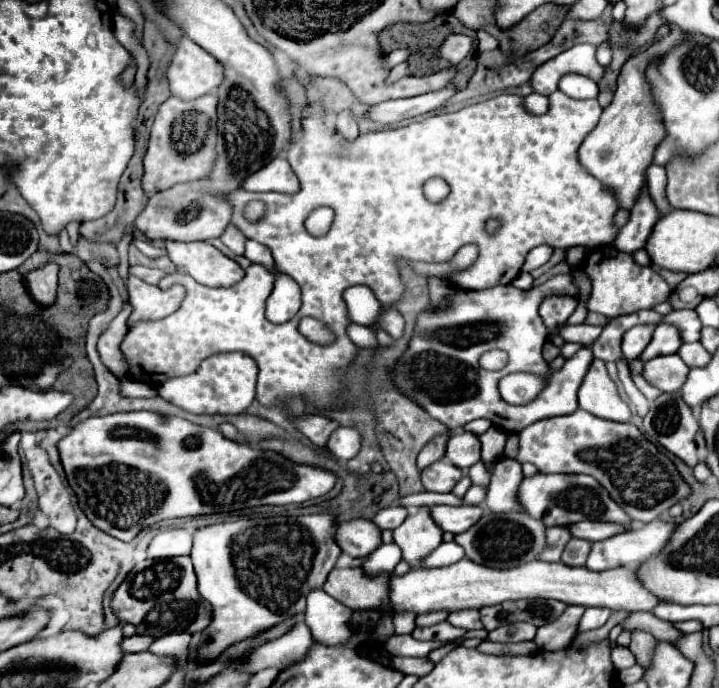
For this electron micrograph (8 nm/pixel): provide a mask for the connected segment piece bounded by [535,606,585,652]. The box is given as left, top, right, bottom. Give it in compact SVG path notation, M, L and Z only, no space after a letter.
M569 606L561 618L541 626L535 636L535 644L539 646L539 650L557 652L567 648L577 634L577 620L581 620L583 612L583 606Z

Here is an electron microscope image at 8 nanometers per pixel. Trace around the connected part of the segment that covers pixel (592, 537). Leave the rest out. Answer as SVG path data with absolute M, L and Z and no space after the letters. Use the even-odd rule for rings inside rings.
M587 520L587 522L577 522L577 524L569 526L569 530L575 538L585 538L589 542L597 542L597 540L607 540L611 536L627 532L629 528L615 524L615 522L591 522L591 520Z

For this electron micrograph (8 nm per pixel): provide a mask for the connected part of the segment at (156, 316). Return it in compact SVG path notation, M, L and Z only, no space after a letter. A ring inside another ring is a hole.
M135 276L127 278L127 290L129 290L129 302L133 306L129 324L137 320L161 320L173 314L185 298L185 288L179 284L171 286L169 290L161 290L157 286L145 284Z

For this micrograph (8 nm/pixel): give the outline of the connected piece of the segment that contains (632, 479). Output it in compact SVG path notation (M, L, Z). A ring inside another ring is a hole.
M575 410L573 414L567 416L555 416L555 418L545 418L539 422L533 422L525 430L519 432L519 454L517 462L531 462L539 472L561 472L561 474L589 474L605 486L609 496L633 518L639 522L651 522L657 520L663 512L667 512L673 504L683 500L691 490L675 470L673 462L657 450L651 442L645 440L645 436L633 426L633 424L617 424L611 420L603 420L597 416L587 414L585 410Z

